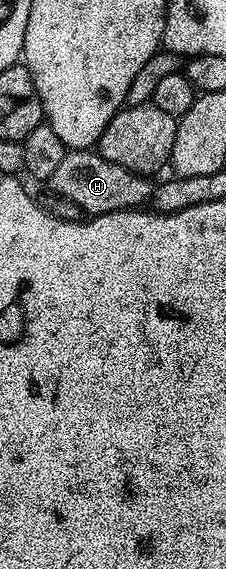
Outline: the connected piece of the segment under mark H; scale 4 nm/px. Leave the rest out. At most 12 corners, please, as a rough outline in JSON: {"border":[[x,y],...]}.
{"border":[[87,149],[66,152],[47,182],[82,214],[150,200],[148,176]]}

